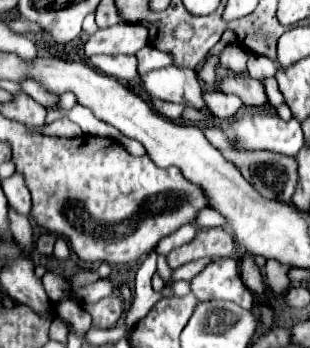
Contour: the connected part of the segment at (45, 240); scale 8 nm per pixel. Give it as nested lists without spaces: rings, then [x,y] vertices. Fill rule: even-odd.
[[[52,233],[40,235],[40,237],[36,239],[36,249],[38,249],[38,253],[42,253],[42,255],[52,255],[54,241],[56,241],[56,235],[52,235]]]

